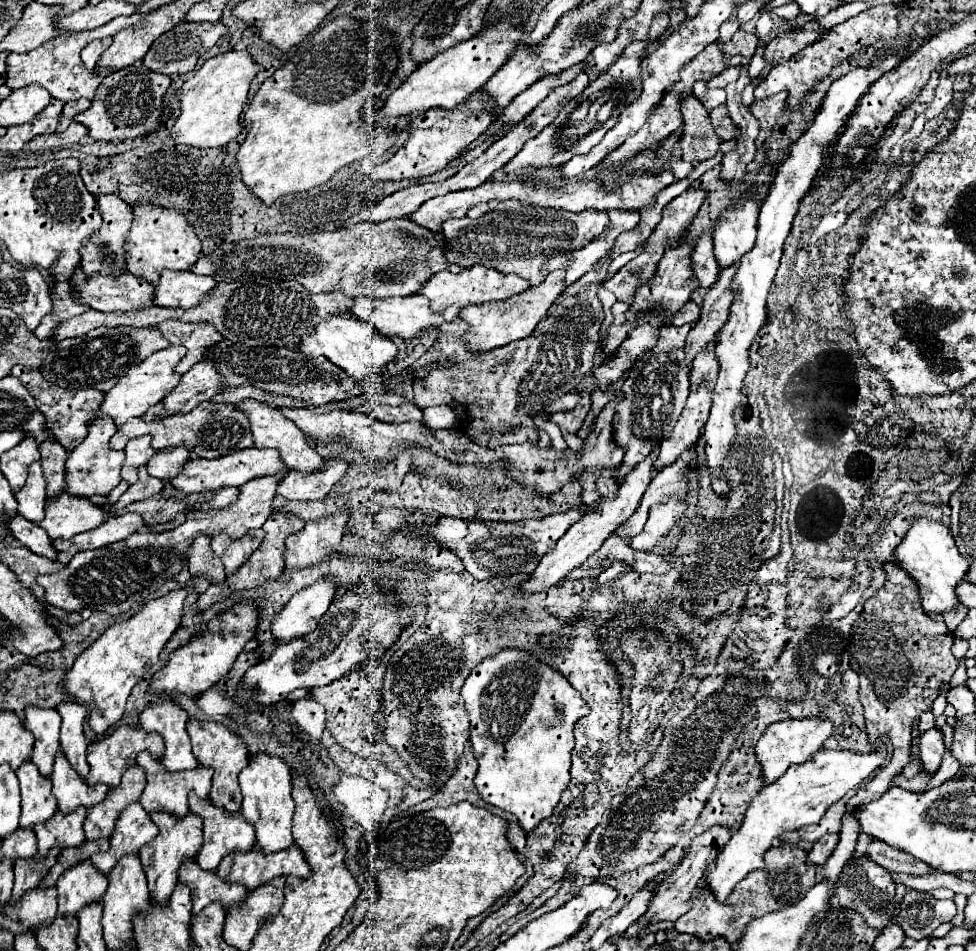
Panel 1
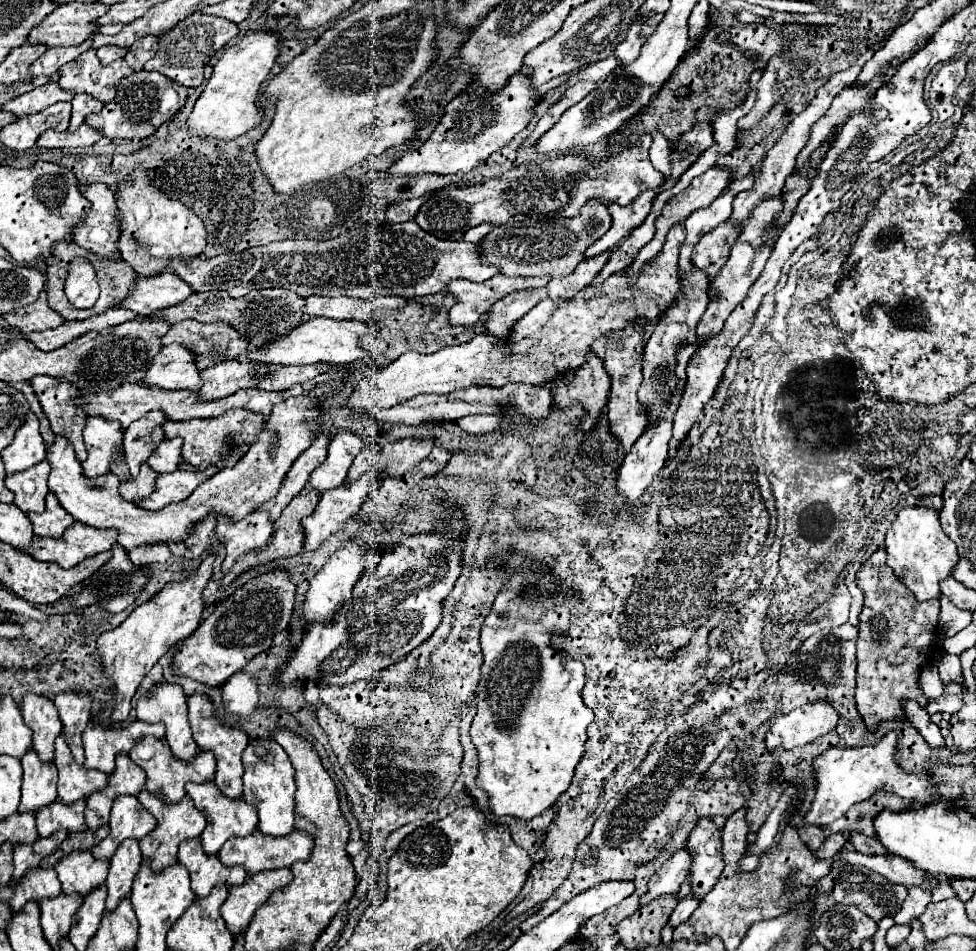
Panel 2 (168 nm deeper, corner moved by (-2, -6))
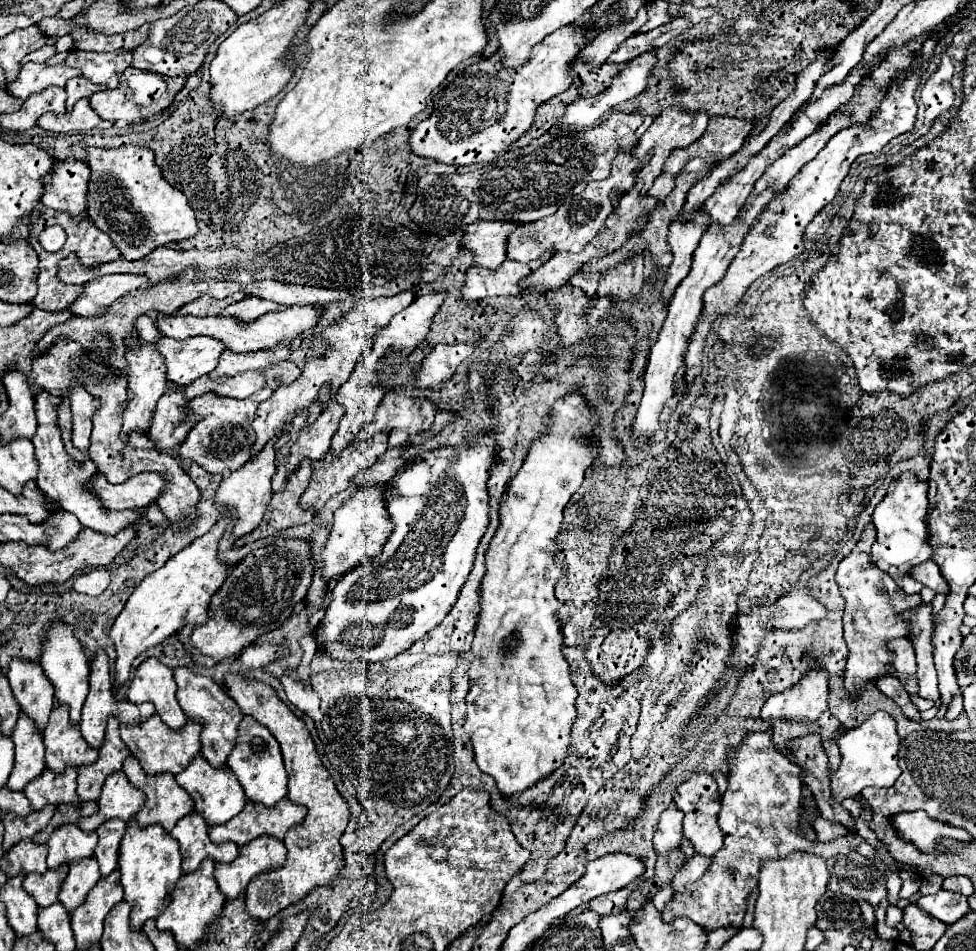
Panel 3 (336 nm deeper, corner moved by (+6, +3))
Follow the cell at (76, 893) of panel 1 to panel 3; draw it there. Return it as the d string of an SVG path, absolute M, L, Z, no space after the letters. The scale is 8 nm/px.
M66 823L66 827L54 829L48 839L48 867L56 869L62 863L72 863L84 857L94 855L94 847L98 843L96 833L86 833L78 825Z

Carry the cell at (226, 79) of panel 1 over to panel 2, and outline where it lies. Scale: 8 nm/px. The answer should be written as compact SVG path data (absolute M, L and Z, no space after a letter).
M254 32L244 36L238 44L230 46L224 56L214 66L214 72L194 104L194 110L188 118L188 132L200 138L216 138L216 140L234 140L248 130L252 130L262 114L256 106L260 84L270 74L274 60L280 52L280 40L274 32Z

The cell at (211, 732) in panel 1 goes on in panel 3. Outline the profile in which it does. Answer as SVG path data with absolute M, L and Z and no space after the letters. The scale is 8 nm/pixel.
M176 667L174 669L174 679L178 683L176 699L182 707L182 711L186 713L188 719L194 719L202 725L202 735L200 735L202 755L208 759L208 763L212 767L224 767L230 751L234 749L238 723L242 719L242 711L240 711L238 703L234 703L234 699L226 693L226 689L222 685L218 685L210 677L194 673L186 667Z

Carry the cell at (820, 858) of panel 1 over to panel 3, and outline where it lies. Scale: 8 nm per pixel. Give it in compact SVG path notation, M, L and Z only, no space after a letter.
M818 817L814 821L814 831L816 831L816 837L818 841L832 841L832 839L838 839L838 837L844 837L848 833L846 827L834 823L834 821L828 821L828 819L822 819Z

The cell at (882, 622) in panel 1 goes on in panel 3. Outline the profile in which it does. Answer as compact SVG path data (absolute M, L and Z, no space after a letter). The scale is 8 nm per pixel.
M868 523L862 531L860 541L850 551L848 557L844 557L836 571L836 583L840 587L840 593L844 597L844 639L848 643L848 663L844 671L844 687L852 697L858 697L858 687L866 681L872 681L880 675L888 673L888 665L892 665L892 653L886 649L888 639L896 637L908 637L908 623L902 621L900 611L918 607L922 603L920 595L906 595L900 587L896 587L896 581L874 567L874 561L870 559L870 547L874 543L874 523Z

